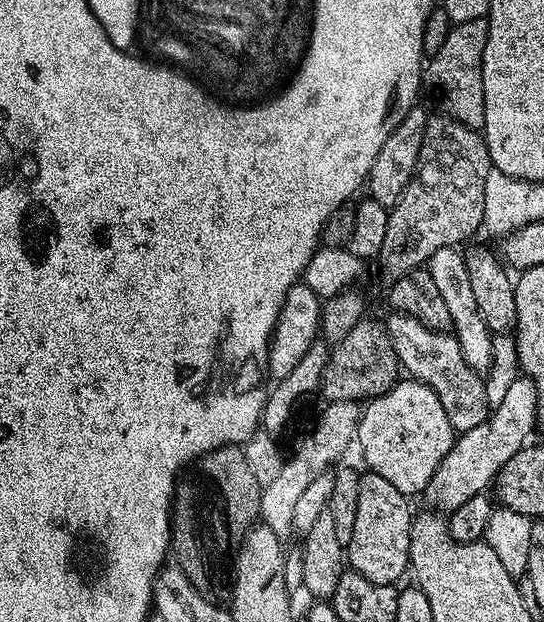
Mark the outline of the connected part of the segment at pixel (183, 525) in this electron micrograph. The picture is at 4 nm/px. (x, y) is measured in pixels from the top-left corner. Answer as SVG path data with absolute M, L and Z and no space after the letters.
M238 445L195 459L175 486L172 555L188 581L212 603L226 605L234 597L234 565L246 534L259 522L262 489Z

